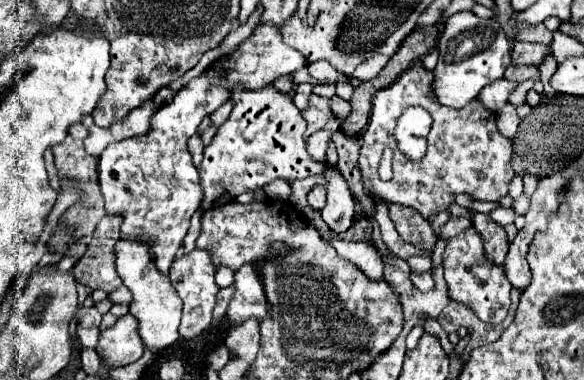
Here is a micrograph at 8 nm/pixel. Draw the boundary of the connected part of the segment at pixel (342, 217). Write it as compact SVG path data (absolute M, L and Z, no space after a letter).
M328 166L324 176L328 180L328 184L326 184L328 196L326 196L326 206L320 210L320 214L322 214L322 220L336 234L342 234L354 224L354 206L356 204L352 200L346 180L334 166Z

